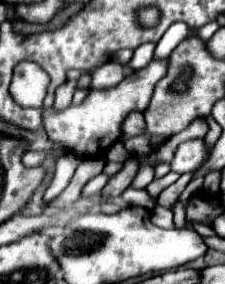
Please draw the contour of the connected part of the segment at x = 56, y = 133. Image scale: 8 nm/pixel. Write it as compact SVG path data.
M154 59L148 67L130 73L122 83L112 89L90 89L86 99L74 107L70 105L64 111L46 109L44 111L44 129L52 141L58 141L64 149L70 149L78 155L86 157L104 157L104 151L118 141L120 125L124 117L138 109L144 111L152 99L154 85L168 73L168 59Z

